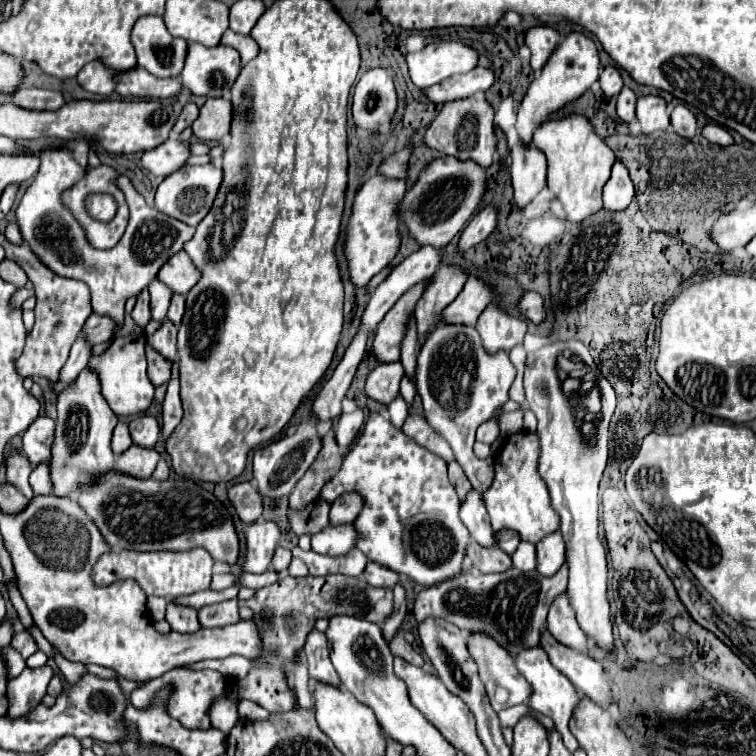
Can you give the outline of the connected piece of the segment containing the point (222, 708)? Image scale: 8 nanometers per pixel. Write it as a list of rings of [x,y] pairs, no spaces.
[[[229,698],[215,700],[215,704],[211,706],[211,724],[217,730],[229,734],[233,724],[237,724],[237,720],[239,720],[239,712],[235,706],[237,706],[237,702],[229,700]]]

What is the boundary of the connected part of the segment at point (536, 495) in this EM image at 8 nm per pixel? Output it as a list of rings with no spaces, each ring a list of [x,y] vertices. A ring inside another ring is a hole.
[[[517,432],[501,442],[501,452],[495,456],[495,480],[491,488],[483,494],[483,502],[487,506],[491,526],[495,530],[515,530],[521,540],[537,544],[545,536],[559,530],[557,514],[551,508],[549,492],[545,482],[539,476],[537,470],[537,458],[539,458],[539,438],[531,432]]]

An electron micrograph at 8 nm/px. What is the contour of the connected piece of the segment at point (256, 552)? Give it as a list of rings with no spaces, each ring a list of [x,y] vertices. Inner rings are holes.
[[[257,520],[245,526],[247,536],[247,558],[245,558],[245,572],[261,574],[269,568],[273,552],[281,540],[281,530],[273,520]]]

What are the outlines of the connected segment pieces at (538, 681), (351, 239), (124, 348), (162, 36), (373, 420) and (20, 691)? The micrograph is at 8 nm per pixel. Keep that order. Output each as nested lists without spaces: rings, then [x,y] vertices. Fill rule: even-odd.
[[[529,648],[529,650],[519,652],[517,658],[515,658],[515,664],[517,664],[519,672],[525,676],[525,680],[533,686],[533,696],[529,698],[527,704],[531,708],[539,710],[541,714],[549,716],[555,722],[555,728],[561,732],[565,748],[569,752],[575,752],[579,748],[579,744],[577,744],[577,740],[573,738],[573,734],[569,732],[569,726],[567,726],[567,722],[571,720],[571,716],[575,712],[575,706],[579,702],[579,694],[573,688],[573,684],[561,672],[557,672],[557,668],[553,668],[553,664],[549,664],[549,656],[543,648]]]
[[[377,174],[361,186],[353,204],[353,216],[347,230],[347,250],[345,250],[351,280],[355,286],[367,284],[375,276],[375,268],[385,268],[397,254],[399,230],[395,210],[405,188],[407,188],[405,180],[381,180],[381,176]]]
[[[143,334],[117,336],[109,350],[105,350],[101,356],[93,356],[89,360],[89,366],[97,368],[99,380],[101,380],[101,392],[117,416],[133,416],[133,414],[145,412],[149,408],[155,386],[147,378],[145,336]]]
[[[141,16],[131,30],[131,44],[137,52],[137,64],[153,76],[179,76],[187,42],[167,32],[161,16]]]
[[[371,414],[367,418],[361,434],[345,456],[339,474],[321,490],[321,498],[333,502],[345,492],[359,492],[365,498],[365,506],[355,520],[355,528],[359,532],[357,548],[369,560],[411,578],[421,586],[441,584],[461,574],[465,550],[469,544],[469,532],[459,520],[461,502],[447,478],[447,464],[439,456],[417,446],[401,430],[397,430],[389,422],[387,414]]]
[[[51,666],[43,668],[25,668],[17,678],[7,682],[7,700],[9,710],[7,716],[25,716],[37,704],[41,704],[43,696],[47,694],[49,680],[53,678]]]

